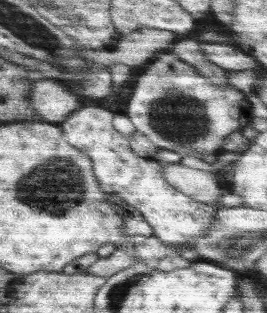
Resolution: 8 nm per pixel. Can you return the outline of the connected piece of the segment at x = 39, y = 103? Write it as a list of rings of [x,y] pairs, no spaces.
[[[48,76],[31,84],[28,104],[40,115],[43,122],[62,126],[65,119],[83,107],[85,102],[64,83]]]

